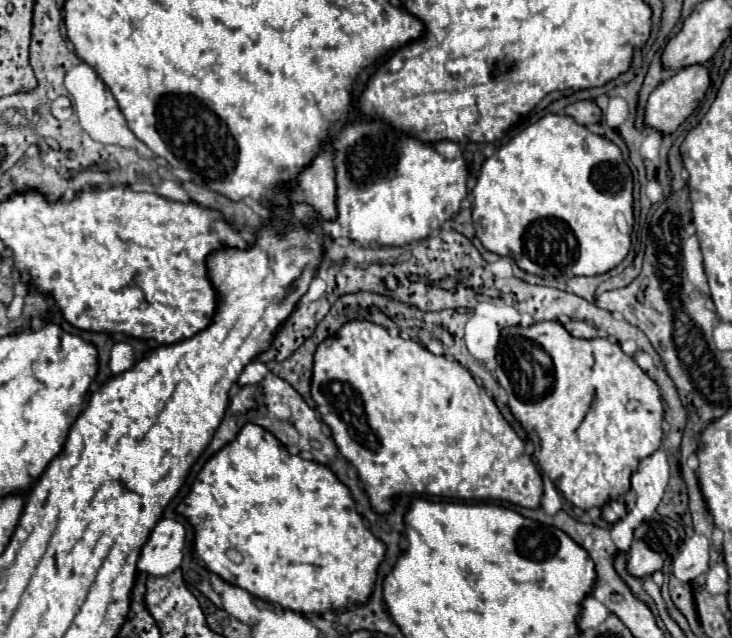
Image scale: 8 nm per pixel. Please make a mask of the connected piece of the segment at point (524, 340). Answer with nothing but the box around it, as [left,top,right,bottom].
[497,321,663,511]

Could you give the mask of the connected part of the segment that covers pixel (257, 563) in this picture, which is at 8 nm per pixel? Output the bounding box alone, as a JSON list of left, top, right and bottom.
[177,423,387,615]

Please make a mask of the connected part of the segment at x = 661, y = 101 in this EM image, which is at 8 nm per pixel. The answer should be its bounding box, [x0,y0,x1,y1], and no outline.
[645,63,711,133]

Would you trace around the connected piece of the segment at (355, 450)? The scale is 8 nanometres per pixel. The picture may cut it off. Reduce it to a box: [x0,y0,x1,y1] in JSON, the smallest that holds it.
[311,321,543,513]

